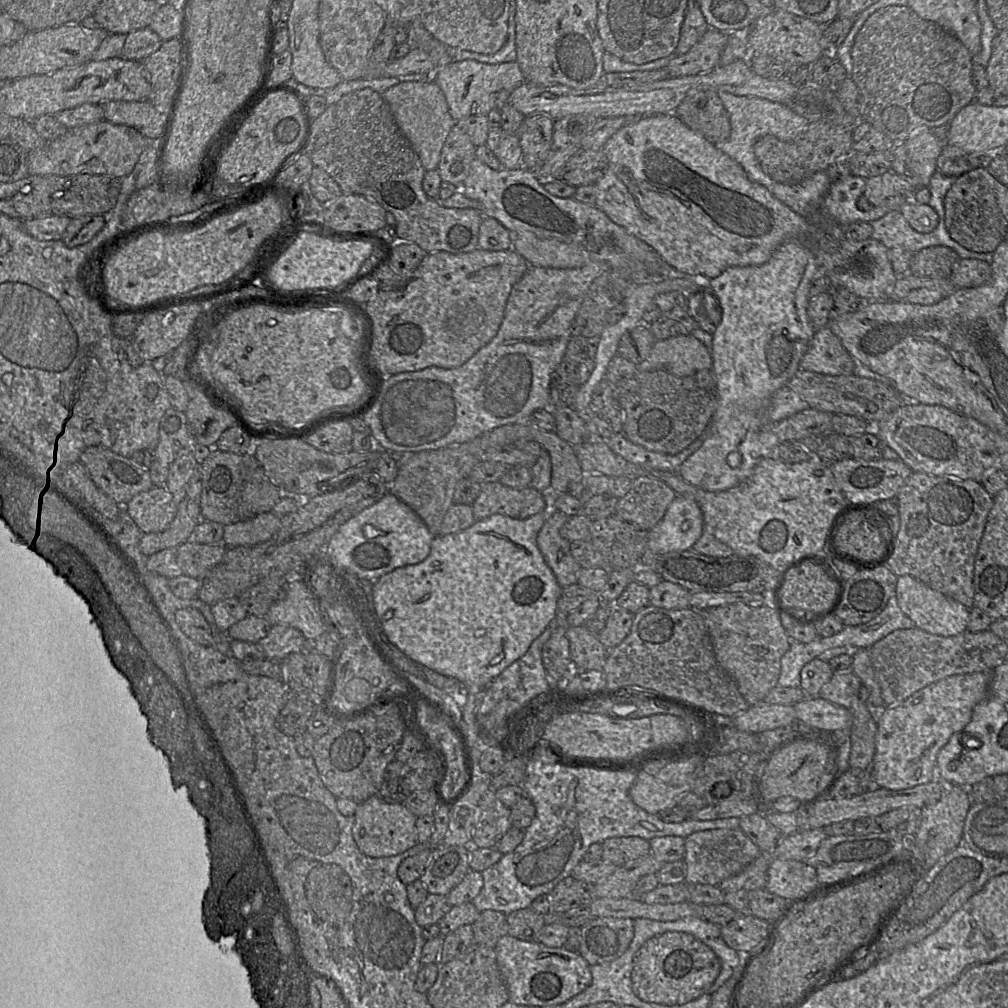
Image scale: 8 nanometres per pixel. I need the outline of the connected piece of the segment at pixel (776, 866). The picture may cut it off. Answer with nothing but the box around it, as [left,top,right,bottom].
[765,858,820,899]

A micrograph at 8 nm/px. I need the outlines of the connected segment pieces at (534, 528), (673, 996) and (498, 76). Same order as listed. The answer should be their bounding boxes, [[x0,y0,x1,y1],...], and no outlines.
[[373,511,562,695],[633,932,721,1006],[432,60,525,121]]

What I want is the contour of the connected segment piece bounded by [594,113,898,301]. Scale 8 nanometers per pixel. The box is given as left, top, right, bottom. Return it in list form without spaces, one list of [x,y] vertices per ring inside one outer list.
[[[673,113],[649,115],[637,119],[634,123],[622,127],[614,133],[603,145],[602,150],[607,158],[607,167],[603,176],[594,184],[596,187],[594,205],[602,210],[612,222],[623,227],[628,233],[651,246],[669,266],[684,273],[687,277],[713,279],[729,267],[762,265],[771,258],[774,252],[784,242],[790,239],[796,239],[812,251],[818,268],[817,277],[828,275],[832,280],[838,281],[848,291],[869,301],[882,301],[890,298],[893,285],[898,279],[898,276],[893,271],[888,258],[889,249],[885,245],[872,237],[862,241],[833,239],[822,230],[820,225],[809,222],[805,217],[794,212],[778,200],[767,188],[752,181],[736,161],[720,151],[704,136],[687,127]]]

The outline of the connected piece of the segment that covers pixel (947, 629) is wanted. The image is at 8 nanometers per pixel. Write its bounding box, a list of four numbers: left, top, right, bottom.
[895,575,970,637]

